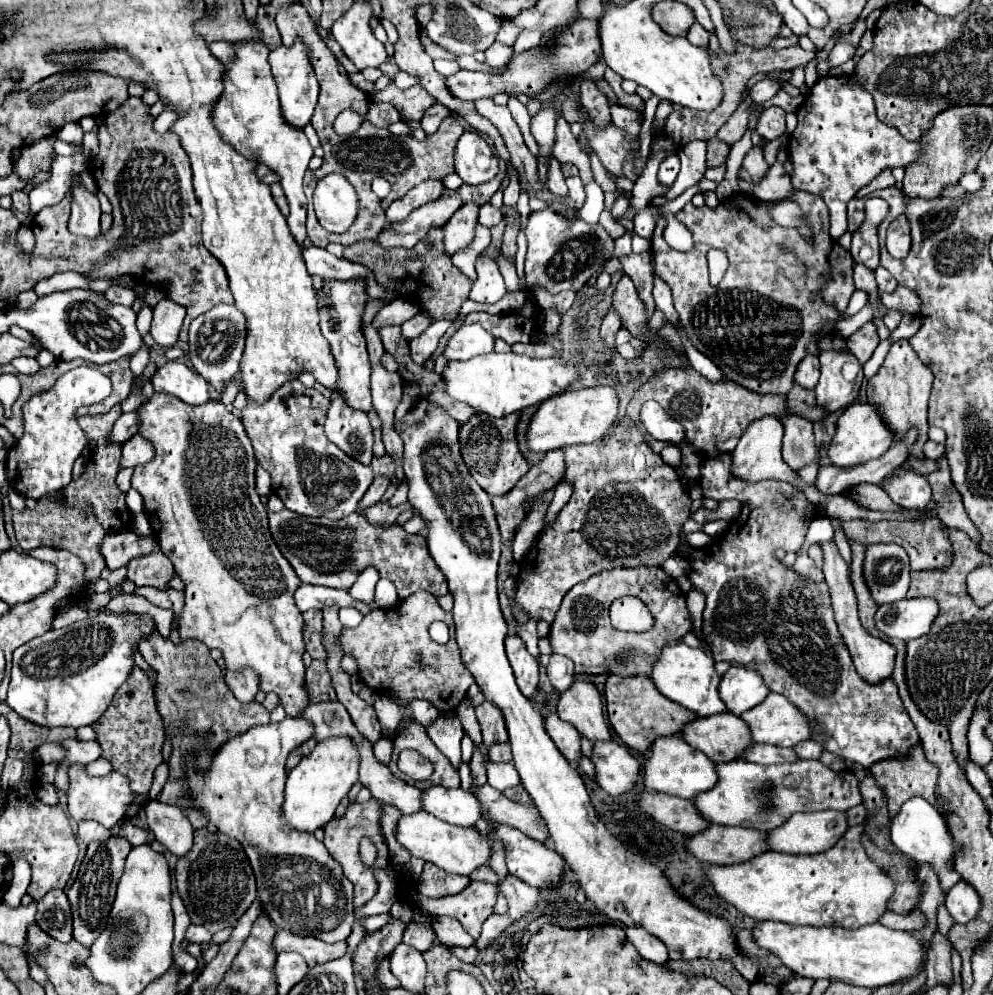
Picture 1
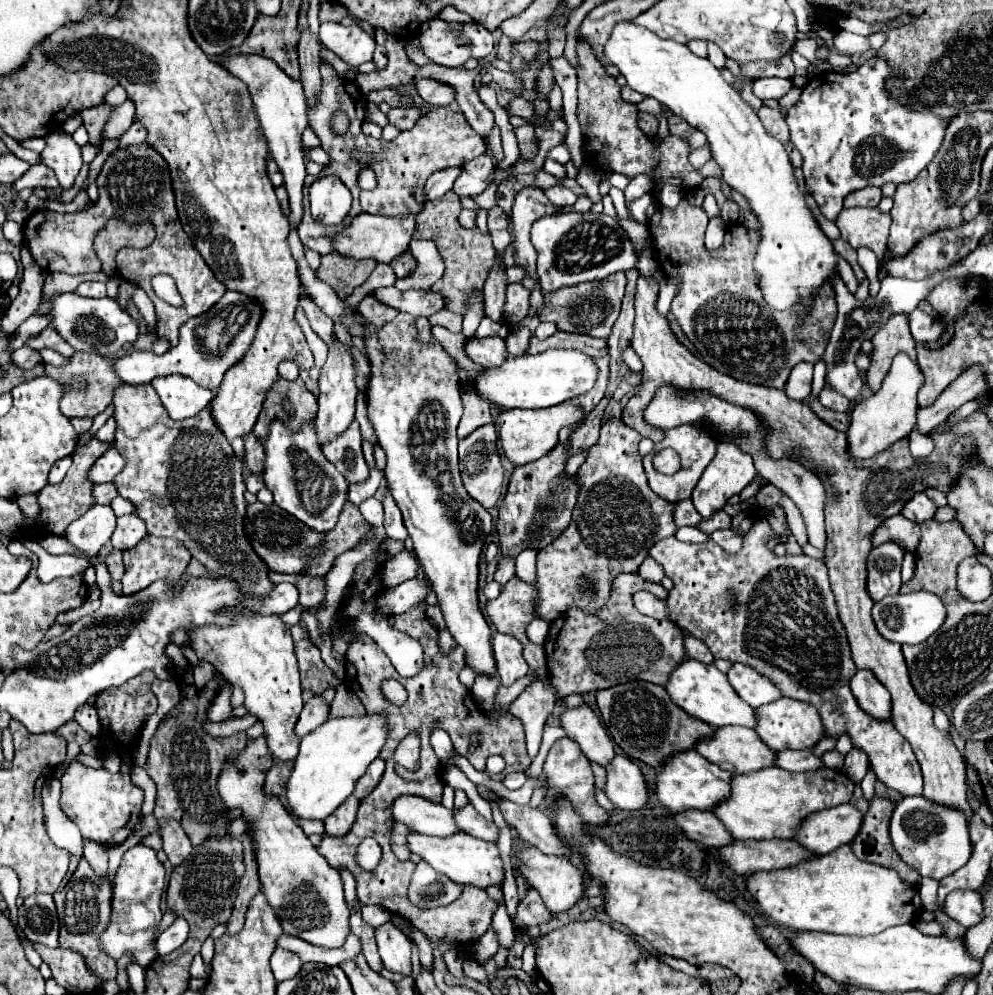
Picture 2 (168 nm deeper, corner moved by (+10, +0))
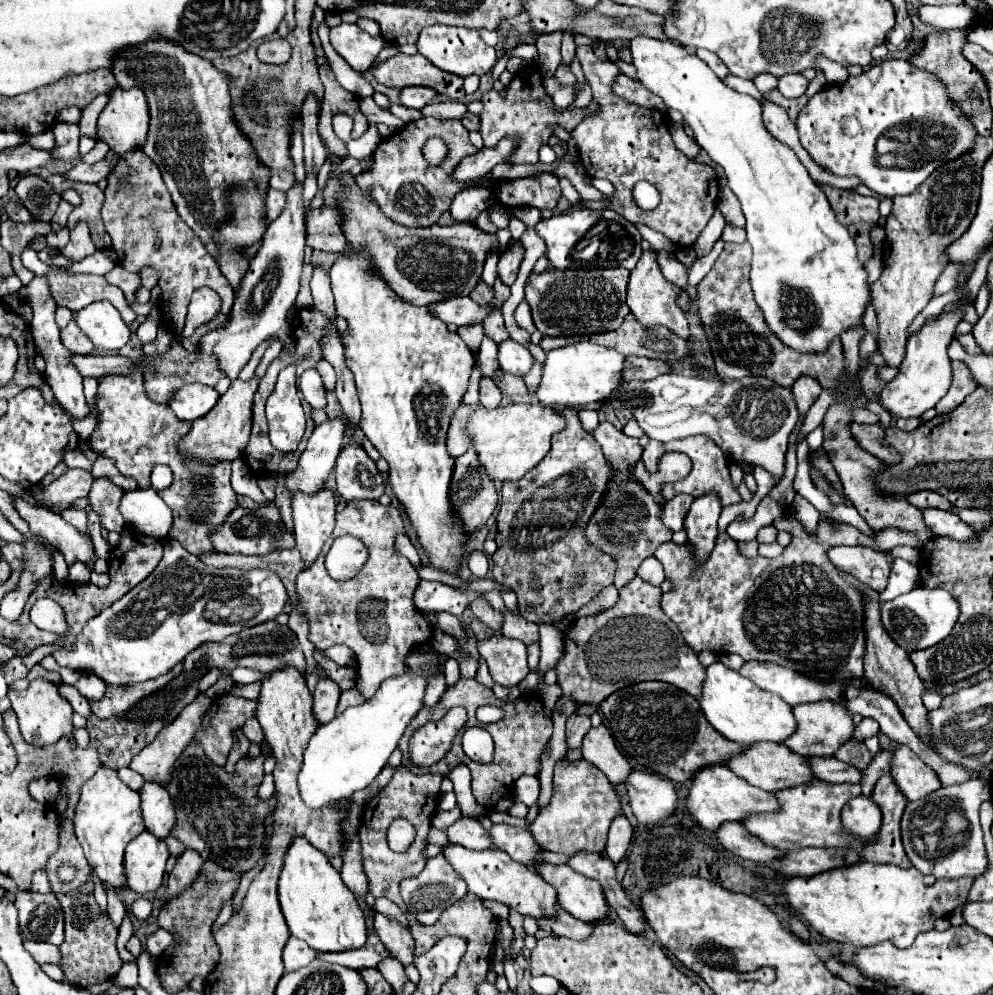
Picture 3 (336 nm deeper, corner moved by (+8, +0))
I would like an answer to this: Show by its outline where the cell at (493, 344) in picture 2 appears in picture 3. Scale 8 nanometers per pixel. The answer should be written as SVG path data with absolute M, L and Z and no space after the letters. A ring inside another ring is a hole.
M507 340L505 344L499 346L499 364L507 374L525 376L531 370L533 362L535 360L533 360L531 352L515 340Z

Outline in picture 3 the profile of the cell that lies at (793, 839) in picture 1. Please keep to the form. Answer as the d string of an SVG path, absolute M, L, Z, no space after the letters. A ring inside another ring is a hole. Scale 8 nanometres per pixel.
M857 796L849 800L849 804L845 804L841 818L843 818L845 830L865 840L865 838L873 838L875 834L879 834L883 814L871 798Z

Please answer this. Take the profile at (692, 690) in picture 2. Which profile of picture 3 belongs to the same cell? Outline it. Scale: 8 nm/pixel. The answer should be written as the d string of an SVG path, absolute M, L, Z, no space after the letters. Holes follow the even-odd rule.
M719 660L707 668L707 678L699 702L709 724L727 740L739 742L743 746L757 742L783 742L797 730L793 706L789 706L781 696L761 690L749 678L727 668Z

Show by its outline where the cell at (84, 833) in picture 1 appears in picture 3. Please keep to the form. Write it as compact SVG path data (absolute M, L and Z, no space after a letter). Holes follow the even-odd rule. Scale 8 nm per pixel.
M107 888L107 898L109 898L109 918L111 918L113 926L119 930L119 926L125 918L125 906L121 904L121 900L117 898L117 892L113 888Z

